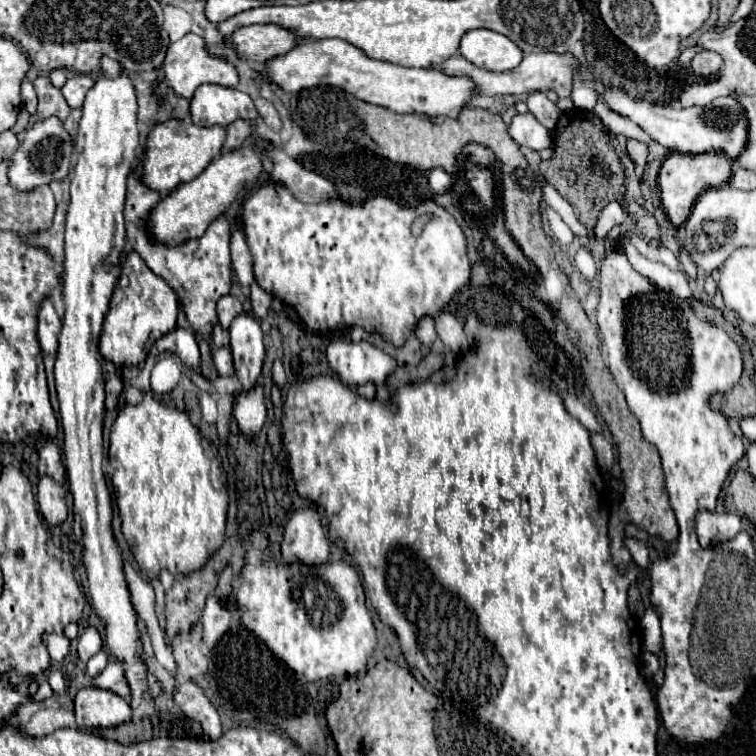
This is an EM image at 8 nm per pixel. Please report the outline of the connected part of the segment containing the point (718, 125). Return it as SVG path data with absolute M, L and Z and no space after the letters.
M604 89L602 95L612 111L634 121L668 151L686 155L724 151L732 161L736 161L740 153L746 149L748 117L740 101L734 97L718 97L708 107L680 107L680 105L664 107L664 105L650 105L648 101L634 101L632 97L626 97L622 89Z

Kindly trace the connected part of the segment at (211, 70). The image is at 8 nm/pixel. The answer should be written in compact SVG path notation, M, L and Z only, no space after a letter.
M186 33L182 39L172 43L170 49L168 49L156 95L160 95L160 93L180 93L186 99L192 99L194 91L202 83L216 83L216 85L224 85L224 87L236 87L238 85L238 69L232 63L228 63L226 59L208 53L206 43L204 43L202 37L198 37L194 33Z

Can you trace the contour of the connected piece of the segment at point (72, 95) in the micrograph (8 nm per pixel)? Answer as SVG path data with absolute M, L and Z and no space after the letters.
M74 75L62 87L62 95L72 109L80 109L84 103L84 97L92 85L94 85L94 79L90 75Z

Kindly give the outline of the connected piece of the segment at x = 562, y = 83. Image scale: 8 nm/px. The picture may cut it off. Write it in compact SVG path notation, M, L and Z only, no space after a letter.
M530 53L524 57L522 65L518 65L518 69L512 69L510 73L490 73L486 69L478 69L476 65L472 65L470 61L466 61L464 57L452 57L450 61L446 61L440 71L444 71L446 75L470 75L472 81L476 81L478 89L476 95L522 95L522 93L532 93L532 91L556 91L558 97L566 97L570 99L572 95L572 81L576 71L580 71L582 65L578 61L576 55L572 53Z

